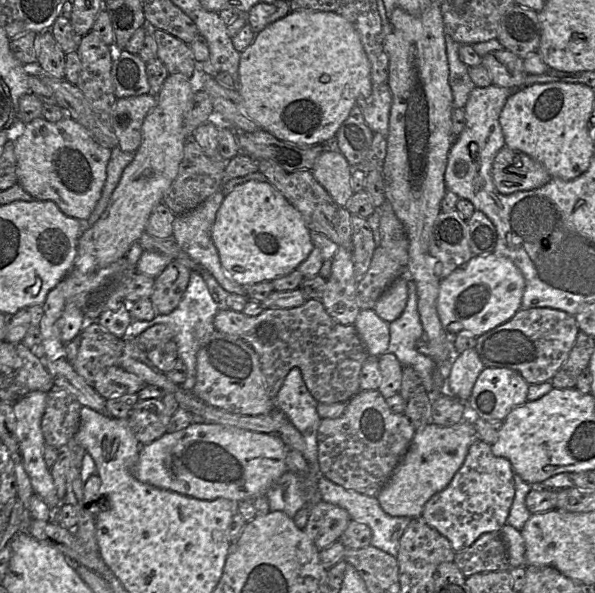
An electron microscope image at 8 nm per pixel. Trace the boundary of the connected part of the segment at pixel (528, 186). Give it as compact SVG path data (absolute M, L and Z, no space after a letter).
M504 147L494 158L492 179L498 192L509 195L540 188L552 178L545 168L530 156Z

